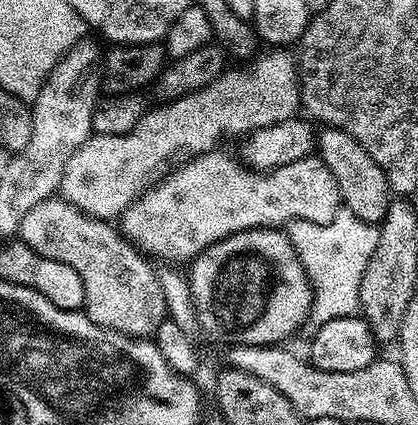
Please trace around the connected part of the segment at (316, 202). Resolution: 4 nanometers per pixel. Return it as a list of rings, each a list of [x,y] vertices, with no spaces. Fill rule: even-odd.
[[[223,150],[200,152],[198,156],[184,159],[180,168],[172,167],[164,180],[156,179],[123,211],[121,231],[140,252],[151,258],[160,256],[167,260],[163,262],[175,266],[183,266],[200,256],[209,246],[237,232],[250,228],[279,228],[292,220],[328,224],[341,211],[337,182],[333,174],[329,174],[329,166],[325,166],[318,155],[306,156],[271,172],[256,172],[236,157],[235,161],[229,153],[219,151]]]

